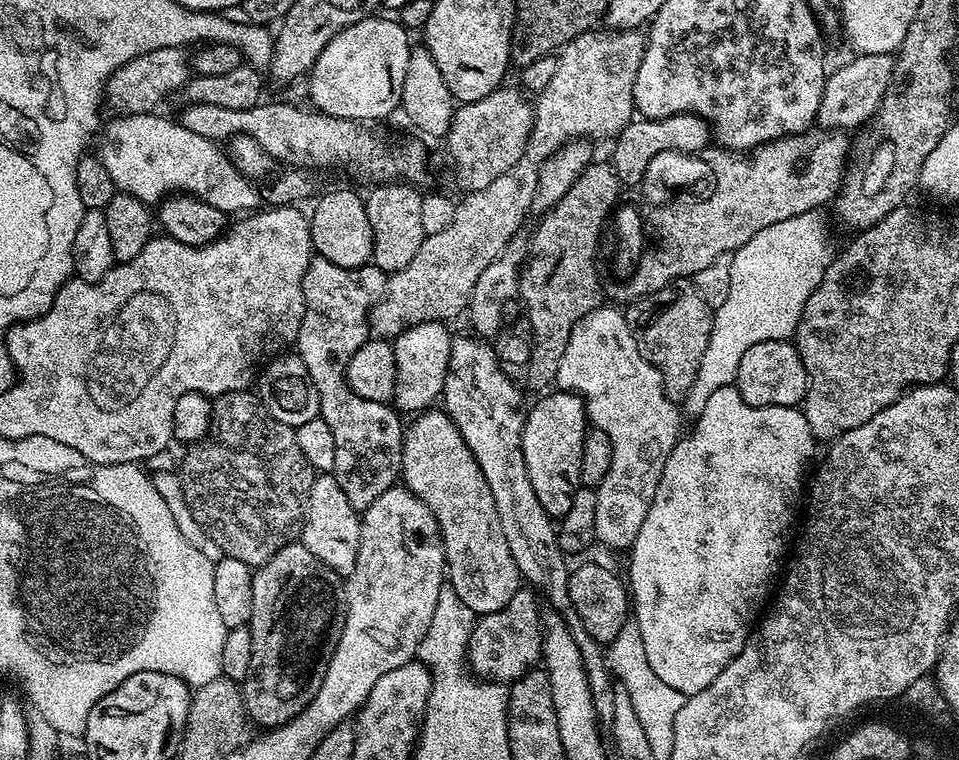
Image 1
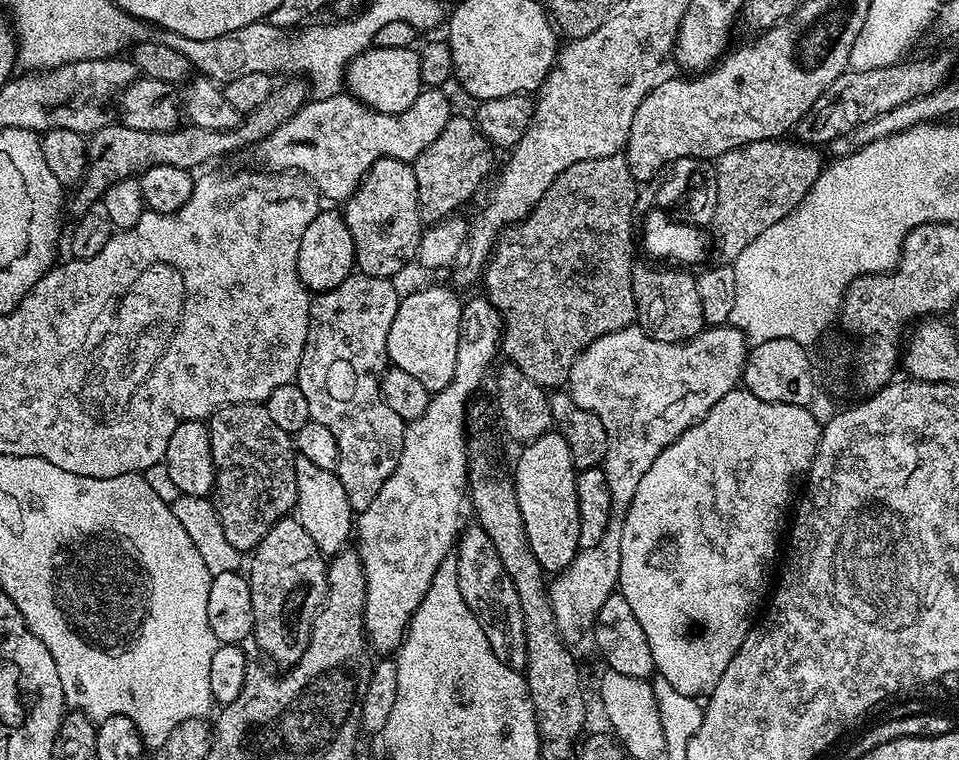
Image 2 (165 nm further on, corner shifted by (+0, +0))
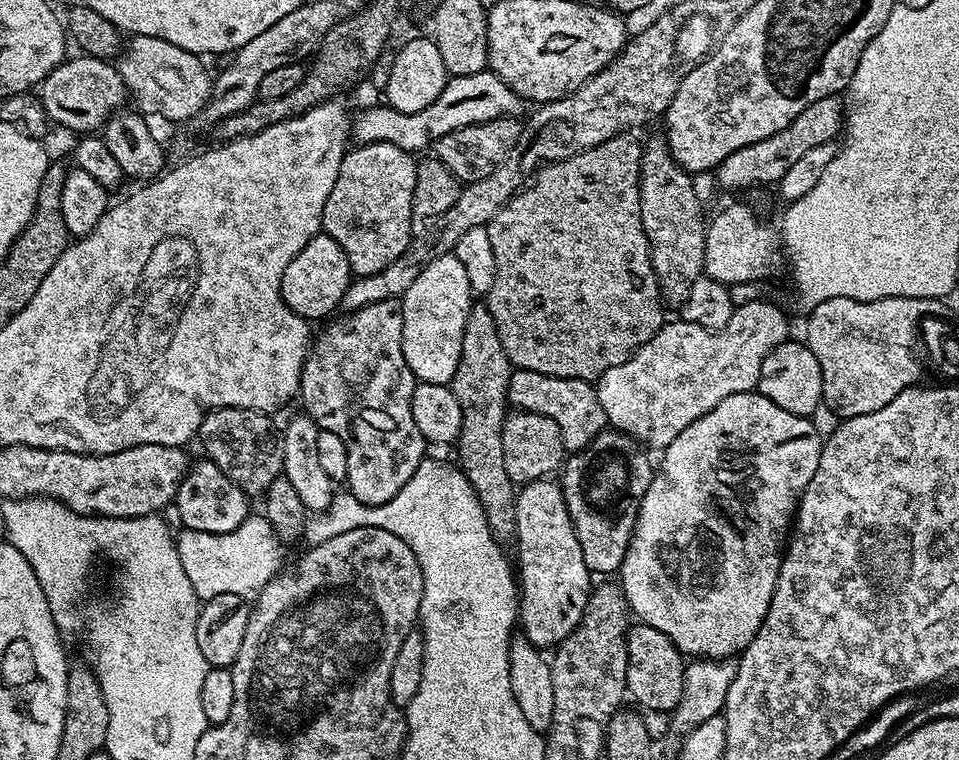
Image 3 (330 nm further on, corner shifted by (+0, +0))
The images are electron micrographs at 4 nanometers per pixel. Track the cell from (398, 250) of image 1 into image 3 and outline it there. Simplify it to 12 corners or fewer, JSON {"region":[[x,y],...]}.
{"region":[[390,142],[345,151],[320,227],[353,277],[412,243],[417,163]]}

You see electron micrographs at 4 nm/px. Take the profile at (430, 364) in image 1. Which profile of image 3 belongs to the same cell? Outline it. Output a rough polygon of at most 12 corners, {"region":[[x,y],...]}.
{"region":[[455,254],[400,300],[402,354],[422,384],[451,385],[474,303]]}

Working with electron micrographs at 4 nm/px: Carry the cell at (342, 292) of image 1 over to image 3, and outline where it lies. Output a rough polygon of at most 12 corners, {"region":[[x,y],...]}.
{"region":[[400,300],[329,319],[298,400],[390,502],[426,458]]}

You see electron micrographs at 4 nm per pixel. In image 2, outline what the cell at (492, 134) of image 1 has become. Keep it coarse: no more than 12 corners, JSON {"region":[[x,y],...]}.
{"region":[[453,115],[412,164],[425,225],[475,194],[494,149]]}

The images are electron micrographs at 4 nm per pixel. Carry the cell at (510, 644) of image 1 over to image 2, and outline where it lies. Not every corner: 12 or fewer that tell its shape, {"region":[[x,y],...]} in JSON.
{"region":[[731,326],[643,328],[580,352],[566,391],[602,418],[613,516],[548,584],[569,646],[620,583],[623,514],[654,458],[741,383]]}

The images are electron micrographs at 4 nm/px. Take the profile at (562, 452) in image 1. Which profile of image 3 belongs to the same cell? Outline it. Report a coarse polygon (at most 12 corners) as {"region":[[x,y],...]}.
{"region":[[564,489],[516,493],[518,624],[555,649],[586,610],[590,573]]}

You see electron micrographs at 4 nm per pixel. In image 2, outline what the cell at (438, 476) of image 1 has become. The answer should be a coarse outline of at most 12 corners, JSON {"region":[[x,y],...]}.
{"region":[[486,530],[461,531],[462,598],[498,662],[527,669],[518,590]]}

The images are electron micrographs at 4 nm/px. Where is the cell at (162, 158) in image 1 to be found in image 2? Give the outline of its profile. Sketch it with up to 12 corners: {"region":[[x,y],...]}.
{"region":[[443,87],[398,114],[309,99],[255,145],[265,169],[346,202],[382,158],[415,161],[454,115]]}

